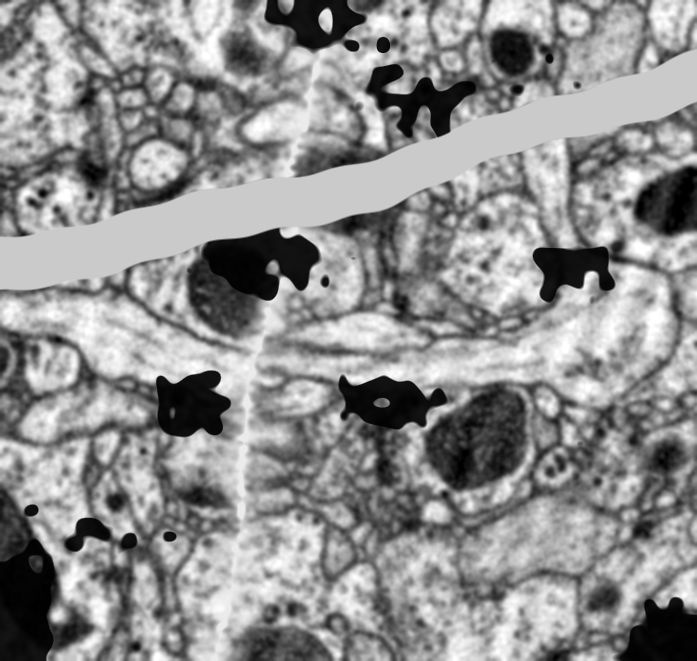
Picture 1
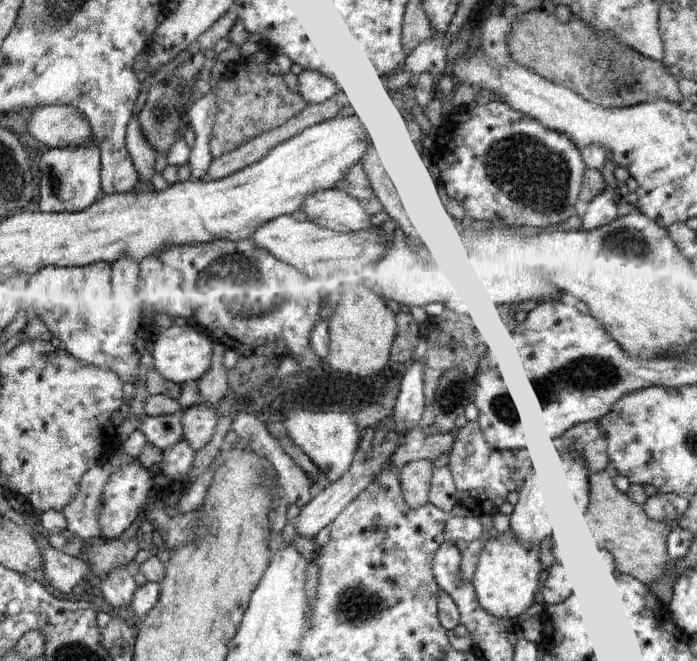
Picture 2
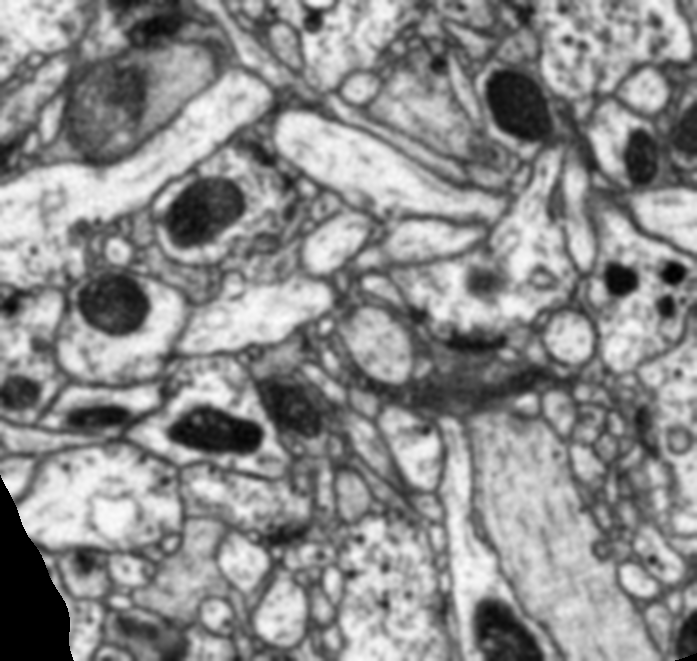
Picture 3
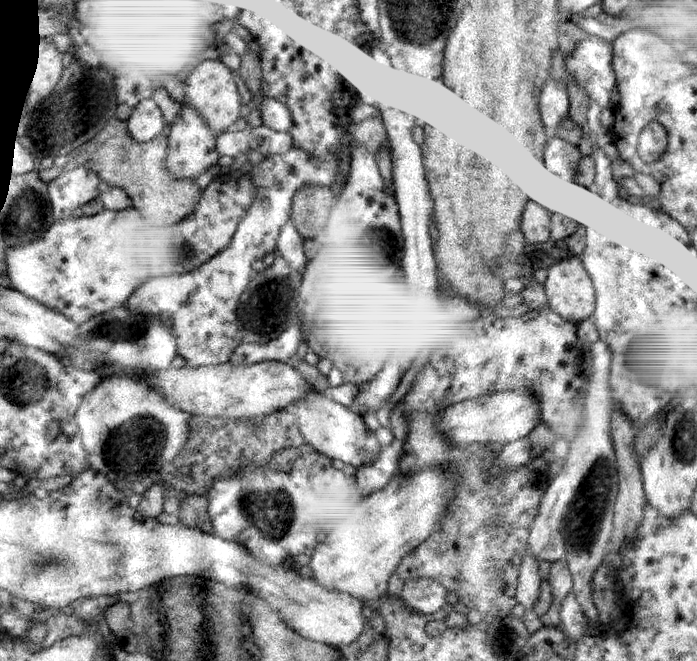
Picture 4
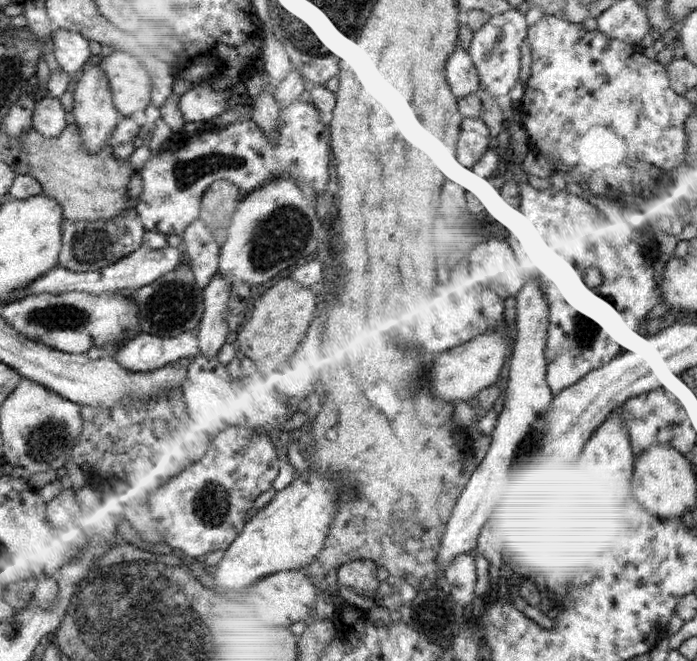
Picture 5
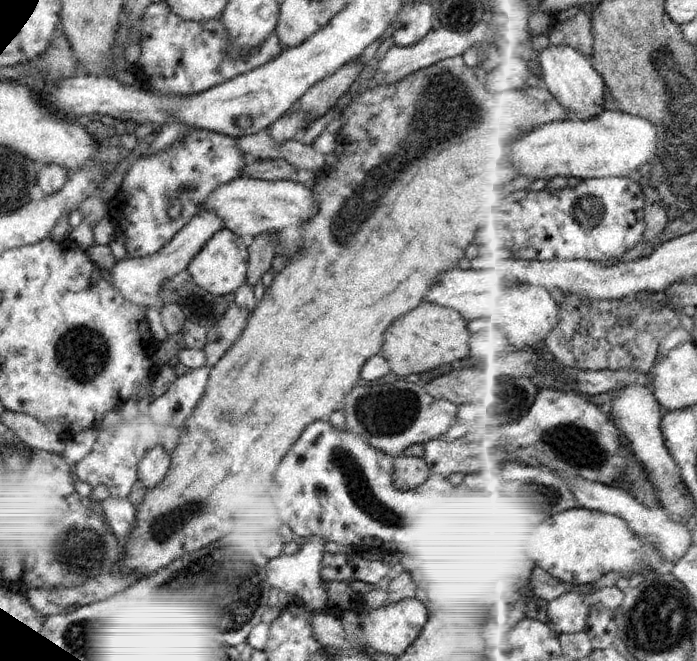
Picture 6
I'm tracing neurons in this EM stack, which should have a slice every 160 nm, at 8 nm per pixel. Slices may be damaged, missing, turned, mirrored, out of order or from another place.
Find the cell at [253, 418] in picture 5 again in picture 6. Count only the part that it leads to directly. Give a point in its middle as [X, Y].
[528, 312]

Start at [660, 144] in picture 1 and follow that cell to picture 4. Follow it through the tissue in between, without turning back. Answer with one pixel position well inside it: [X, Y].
[25, 213]

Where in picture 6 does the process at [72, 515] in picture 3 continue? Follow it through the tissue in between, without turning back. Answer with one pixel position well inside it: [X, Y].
[578, 544]

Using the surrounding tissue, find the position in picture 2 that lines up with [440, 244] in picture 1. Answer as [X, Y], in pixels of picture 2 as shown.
[457, 379]

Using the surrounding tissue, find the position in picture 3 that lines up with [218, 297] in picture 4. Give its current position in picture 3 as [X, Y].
[232, 425]

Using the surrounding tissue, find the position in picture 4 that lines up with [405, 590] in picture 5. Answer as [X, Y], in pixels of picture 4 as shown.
[468, 618]

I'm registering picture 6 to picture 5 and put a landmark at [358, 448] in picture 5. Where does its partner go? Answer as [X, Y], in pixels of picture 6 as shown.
[432, 194]

